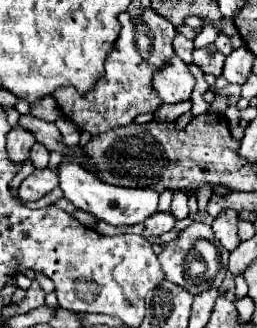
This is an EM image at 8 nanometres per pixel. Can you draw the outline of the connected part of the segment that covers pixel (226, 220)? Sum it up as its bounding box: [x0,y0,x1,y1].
[212,211,240,251]

